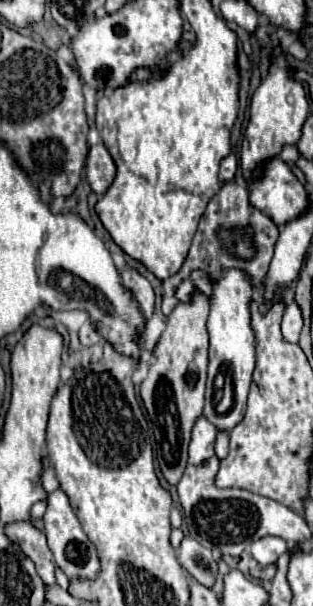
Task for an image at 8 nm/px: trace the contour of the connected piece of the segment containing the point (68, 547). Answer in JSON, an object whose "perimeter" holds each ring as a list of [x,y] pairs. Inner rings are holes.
{"perimeter":[[[62,489],[50,493],[48,497],[48,509],[44,515],[44,533],[48,537],[48,547],[54,553],[56,565],[66,573],[70,581],[92,581],[100,573],[100,559],[96,555],[94,543],[88,539],[88,535],[82,531],[82,525],[78,517],[74,515],[68,497]]]}

